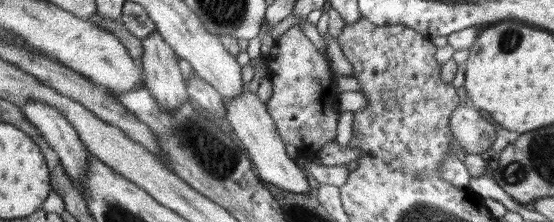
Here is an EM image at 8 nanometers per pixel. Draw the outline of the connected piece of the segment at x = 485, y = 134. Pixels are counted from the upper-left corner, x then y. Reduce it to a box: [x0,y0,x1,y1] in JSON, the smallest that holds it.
[449,98,498,155]

